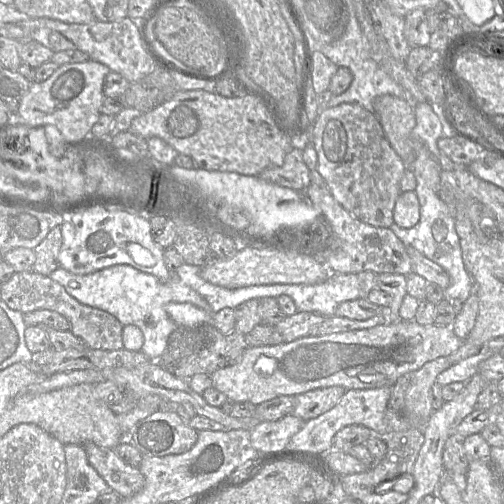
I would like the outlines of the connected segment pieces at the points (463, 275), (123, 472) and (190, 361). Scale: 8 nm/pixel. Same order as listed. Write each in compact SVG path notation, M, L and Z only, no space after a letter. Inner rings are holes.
M413 103L416 124L413 129L415 160L409 166L416 178L416 195L420 204L419 222L412 228L401 228L393 223L390 229L406 246L415 248L428 259L440 265L449 275L450 284L444 290L444 298L466 300L473 289L472 278L467 271L460 246L460 238L456 232L454 218L445 202L439 197L440 173L442 171L438 157L440 150L437 142L447 133L439 116L439 107L431 103Z
M92 442L83 445L89 463L106 481L109 489L121 498L137 493L144 485L144 477L138 467L124 462L114 449L100 447Z
M212 322L177 326L168 337L166 348L156 363L177 378L189 379L199 373L210 376L216 370L236 363L247 348L245 335L235 330L223 334Z

